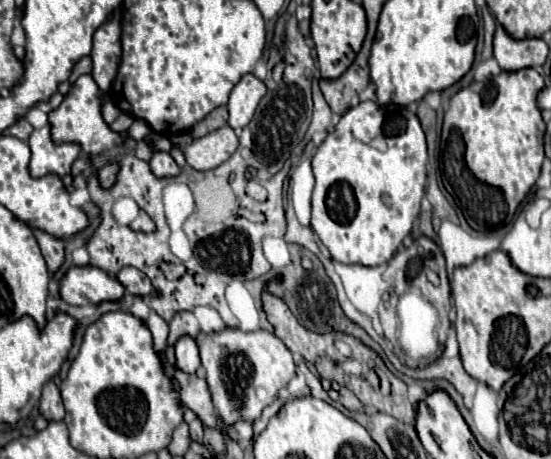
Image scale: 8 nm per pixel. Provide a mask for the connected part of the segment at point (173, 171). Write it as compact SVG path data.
M156 151L150 159L150 167L158 177L176 177L180 173L180 167L166 151Z

